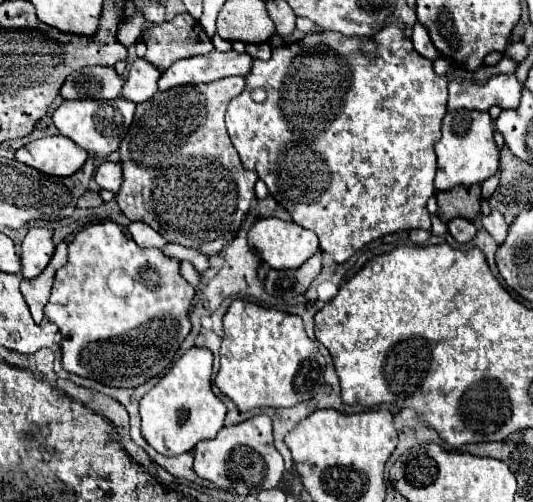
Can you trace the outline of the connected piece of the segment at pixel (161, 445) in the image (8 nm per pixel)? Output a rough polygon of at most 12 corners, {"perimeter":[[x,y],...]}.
{"perimeter":[[191,347],[139,403],[161,455],[213,439],[213,353]]}

